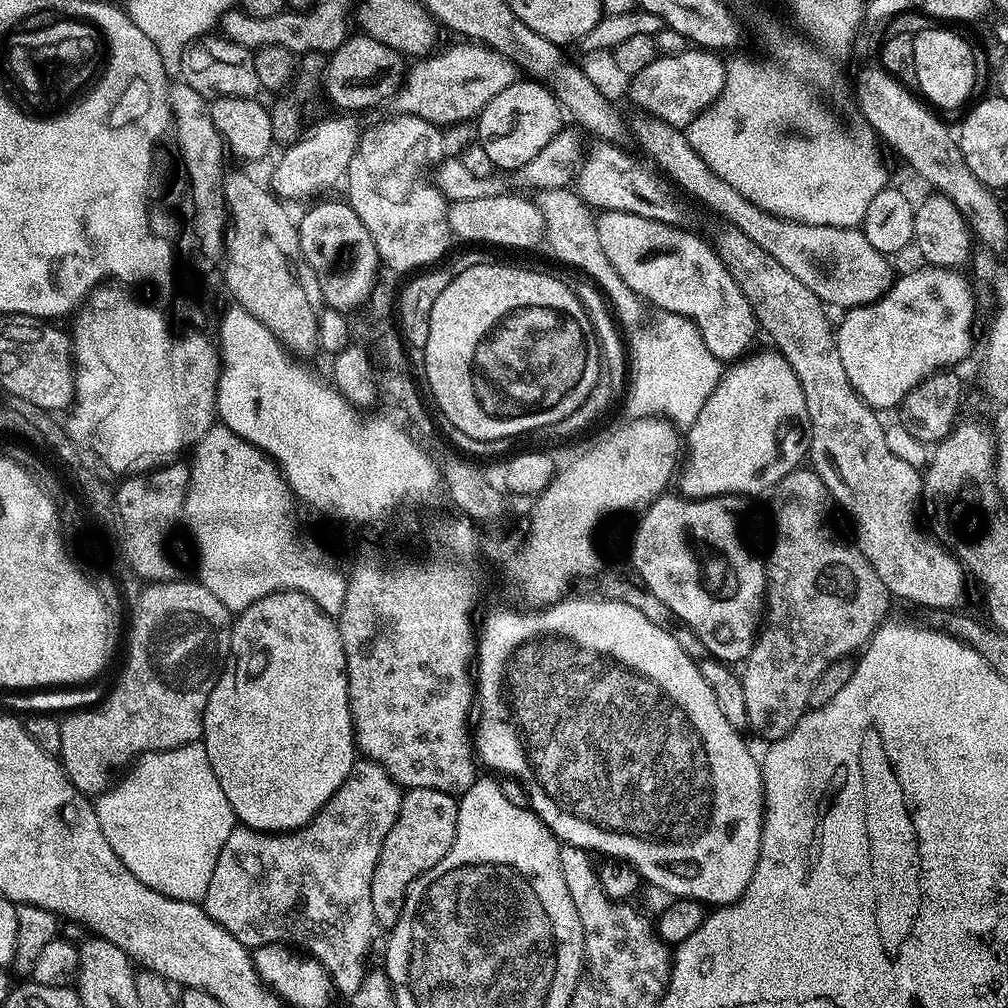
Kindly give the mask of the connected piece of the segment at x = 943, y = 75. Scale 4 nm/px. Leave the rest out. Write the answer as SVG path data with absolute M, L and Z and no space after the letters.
M932 27L936 28L924 28L914 35L914 70L918 74L915 87L918 89L919 95L929 105L935 106L937 109L960 107L963 109L973 95L972 87L975 80L974 48L968 45L958 33L951 32L948 29L951 27Z

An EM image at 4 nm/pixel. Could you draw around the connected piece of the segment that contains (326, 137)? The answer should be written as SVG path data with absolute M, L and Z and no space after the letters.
M336 114L336 115L340 116L332 116L329 118L329 120L320 120L317 122L316 125L313 126L313 128L311 125L311 127L309 127L307 131L305 131L304 135L301 136L299 140L295 140L292 144L287 145L287 147L285 147L283 151L281 151L284 153L281 154L280 161L277 162L276 169L274 169L272 172L272 184L270 183L271 191L275 192L277 197L279 197L281 201L289 202L288 200L304 200L307 198L307 196L316 196L316 195L317 195L316 197L319 197L321 194L324 194L324 193L319 194L319 192L324 192L327 190L327 188L334 187L335 184L339 182L339 180L341 183L341 181L345 179L348 167L350 166L350 158L354 158L354 154L356 153L356 147L360 145L362 125L360 126L359 122L356 121L359 119L357 119L355 115L352 114Z

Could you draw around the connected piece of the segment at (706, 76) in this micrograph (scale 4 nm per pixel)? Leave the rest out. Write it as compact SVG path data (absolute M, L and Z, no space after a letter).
M689 50L673 56L657 55L656 60L650 62L650 66L646 66L646 70L642 70L642 74L631 77L633 100L642 107L639 109L645 113L657 116L659 120L675 128L687 129L688 125L692 123L692 119L704 113L718 99L724 89L726 64L723 59L720 61L716 56L719 55L712 50Z

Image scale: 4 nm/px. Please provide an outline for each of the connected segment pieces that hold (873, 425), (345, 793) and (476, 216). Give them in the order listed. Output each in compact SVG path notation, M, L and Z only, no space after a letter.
M731 226L725 227L725 232L721 234L720 241L715 241L714 247L720 254L720 261L726 266L726 270L738 282L738 286L746 298L752 303L752 308L756 311L756 320L761 329L768 331L768 336L773 340L775 351L781 356L785 356L788 365L794 370L794 374L798 378L798 382L802 386L802 390L806 394L806 410L810 414L810 422L812 423L812 447L810 449L810 464L822 478L822 482L828 487L828 493L831 494L833 501L837 505L840 504L848 511L850 519L856 523L856 537L854 543L859 548L860 553L864 555L870 562L870 566L874 566L874 574L878 574L878 578L882 578L882 582L887 586L889 593L893 597L901 596L904 600L910 600L914 604L921 604L924 608L948 608L944 610L952 610L957 607L956 604L960 600L960 576L962 577L962 565L955 555L943 543L931 540L933 537L927 531L920 532L920 528L916 525L916 503L922 500L922 472L921 469L915 468L909 462L904 462L886 446L886 434L884 433L885 425L880 424L877 413L869 404L863 400L854 390L854 386L850 382L850 378L846 378L846 370L842 366L842 357L838 354L838 346L836 345L836 334L834 331L833 321L828 321L826 305L823 300L819 300L814 294L814 290L810 290L810 286L802 286L802 282L798 282L798 278L794 278L794 274L790 274L790 270L786 270L786 266L782 266L782 262L778 262L775 258L770 258L770 254L766 254L766 250L762 250L762 246L758 246L758 242L750 242L750 238L746 238L746 234L739 232L737 228Z
M360 758L357 759L352 773L346 778L346 782L342 782L342 786L332 795L330 802L326 802L323 810L304 828L287 834L273 834L256 832L252 828L238 826L230 834L230 838L226 838L226 846L222 846L222 854L218 854L214 875L210 877L210 886L202 901L203 908L208 911L214 922L221 924L230 934L234 934L234 938L238 938L238 942L242 942L249 950L255 950L267 944L286 944L303 950L327 970L329 978L332 979L333 989L339 995L341 992L344 998L351 998L358 990L358 986L362 986L364 981L366 975L364 959L367 958L368 947L372 944L372 928L377 927L374 918L374 906L370 902L370 882L374 882L374 866L378 866L378 858L382 854L382 842L386 842L386 834L390 834L390 826L394 826L394 822L398 818L401 795L400 785L396 783L395 778L388 773L383 765L374 760Z
M505 194L498 198L477 198L471 202L451 201L448 205L448 221L453 237L473 240L480 244L501 244L504 248L532 248L546 236L544 215L535 199L527 200L524 194Z

